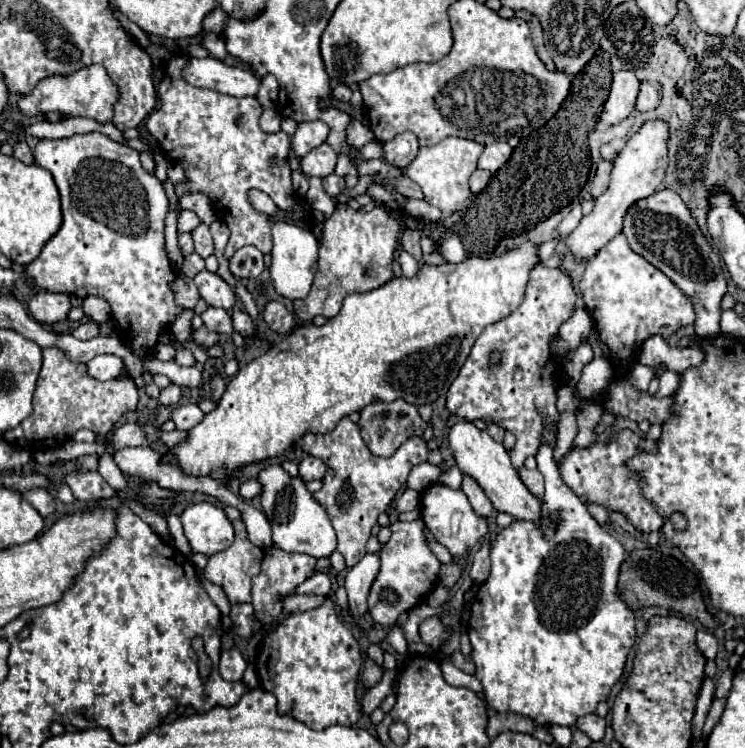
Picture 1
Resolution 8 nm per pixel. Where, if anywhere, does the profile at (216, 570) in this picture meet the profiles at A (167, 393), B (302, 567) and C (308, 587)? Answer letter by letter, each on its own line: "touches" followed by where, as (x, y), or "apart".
A: apart
B: touches (256, 576)
C: apart

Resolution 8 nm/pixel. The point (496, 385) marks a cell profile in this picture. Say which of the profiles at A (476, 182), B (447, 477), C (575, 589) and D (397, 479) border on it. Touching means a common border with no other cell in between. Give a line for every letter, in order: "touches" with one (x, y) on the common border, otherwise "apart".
A: apart
B: apart
C: touches (541, 439)
D: apart

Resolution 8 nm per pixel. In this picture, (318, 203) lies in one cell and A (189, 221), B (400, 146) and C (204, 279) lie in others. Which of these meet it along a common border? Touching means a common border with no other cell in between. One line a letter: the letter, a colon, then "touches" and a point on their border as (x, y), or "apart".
A: apart
B: apart
C: apart

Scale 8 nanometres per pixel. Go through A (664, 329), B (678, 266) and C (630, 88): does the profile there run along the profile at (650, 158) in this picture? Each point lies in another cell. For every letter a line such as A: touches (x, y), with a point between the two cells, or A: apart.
A: touches (605, 245)
B: touches (630, 205)
C: apart

